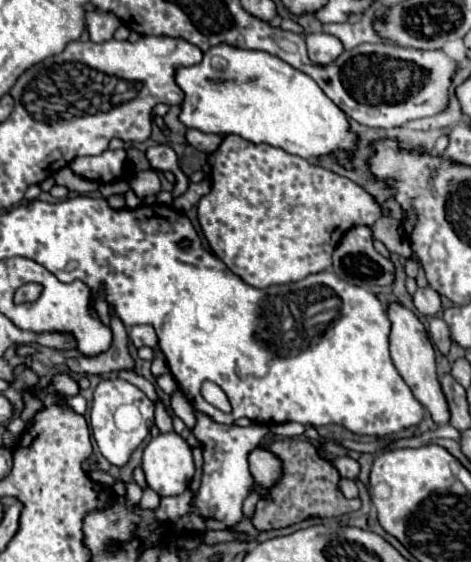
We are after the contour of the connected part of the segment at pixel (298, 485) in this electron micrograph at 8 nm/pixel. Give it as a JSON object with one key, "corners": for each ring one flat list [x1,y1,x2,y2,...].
{"corners":[[283,439,275,441,269,447,283,461,283,477,271,487,269,499,257,503,253,515,253,525,257,531,283,529,295,523,301,523,311,517,339,517,361,507,359,499,345,499,339,491,339,473,337,469,317,455,317,449,303,439]]}

